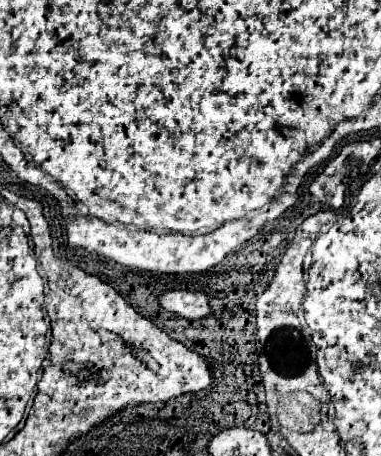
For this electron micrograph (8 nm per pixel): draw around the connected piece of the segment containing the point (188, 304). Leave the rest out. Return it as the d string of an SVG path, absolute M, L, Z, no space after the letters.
M170 289L160 295L160 307L184 317L188 321L202 319L210 313L208 297L200 291L188 291L188 289Z

